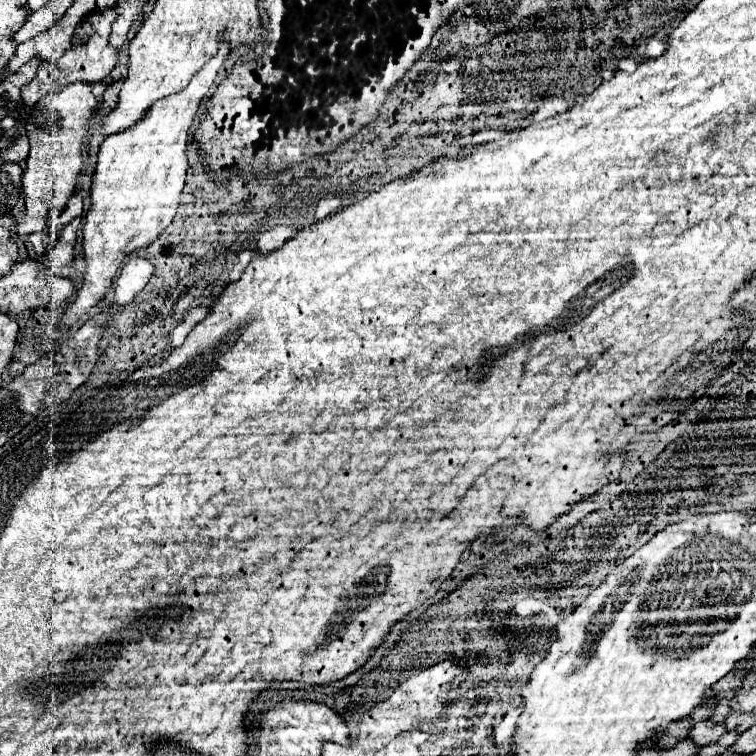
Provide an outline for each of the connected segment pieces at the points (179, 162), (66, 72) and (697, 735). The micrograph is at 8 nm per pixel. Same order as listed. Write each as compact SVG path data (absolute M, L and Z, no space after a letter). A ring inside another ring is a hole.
M222 43L218 53L192 77L184 91L158 99L154 107L144 113L140 123L134 123L128 131L108 135L100 145L98 165L90 189L92 205L82 227L86 273L78 289L78 297L64 313L64 319L58 325L44 327L44 337L48 341L58 339L62 331L70 329L82 315L86 315L90 307L94 307L110 289L124 257L134 249L150 245L174 219L188 169L186 147L190 141L190 127L228 51L228 43Z
M96 6L92 11L88 11L88 15L82 17L82 21L76 25L76 29L72 33L70 51L66 51L64 55L60 55L60 59L56 59L56 61L44 61L38 67L36 77L28 85L22 87L22 99L24 99L24 103L34 105L36 101L40 101L42 97L46 97L48 93L56 93L62 87L66 87L70 83L76 83L76 81L92 83L92 81L104 79L114 69L114 65L118 63L118 55L116 55L116 51L108 43L110 25L112 25L114 19L116 19L116 11L112 7L98 9ZM79 35L86 37L86 43L81 43Z
M702 721L696 723L690 731L688 731L688 739L694 741L696 745L708 745L712 741L716 741L720 735L724 735L726 729L722 723L714 723L714 721Z

